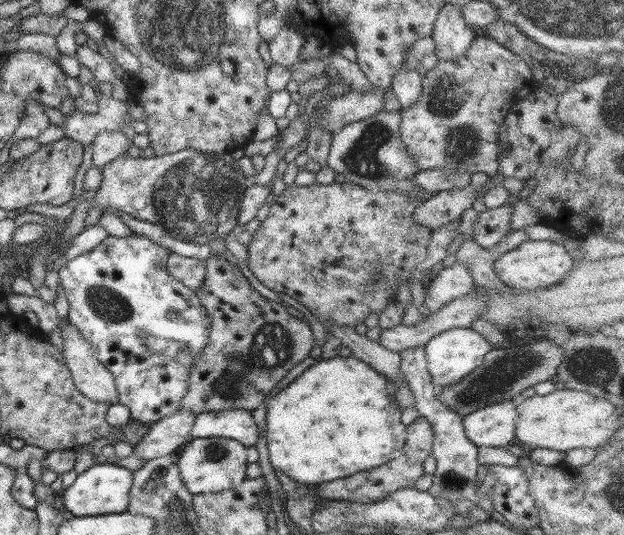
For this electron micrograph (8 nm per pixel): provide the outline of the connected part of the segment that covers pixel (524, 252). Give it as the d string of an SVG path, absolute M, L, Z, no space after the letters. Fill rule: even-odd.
M527 239L516 248L505 254L498 255L494 262L497 276L513 289L535 290L547 289L557 284L577 264L563 244L548 240Z

